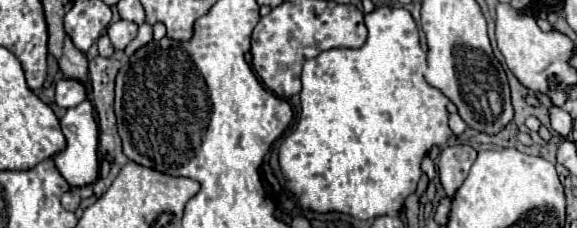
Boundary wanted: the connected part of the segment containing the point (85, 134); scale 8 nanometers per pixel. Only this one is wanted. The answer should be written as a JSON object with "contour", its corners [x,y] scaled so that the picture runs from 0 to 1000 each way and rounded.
{"contour":[[[147,434],[140,461],[116,478],[109,522],[102,522],[102,548],[106,548],[106,575],[116,610],[116,636],[113,636],[109,662],[92,680],[95,732],[113,776],[113,794],[123,803],[123,820],[158,811],[172,776],[172,671],[168,671],[168,654],[172,654],[172,557],[161,522],[158,443]]]}

